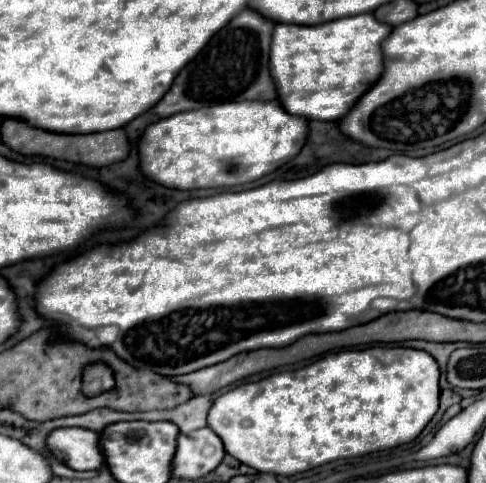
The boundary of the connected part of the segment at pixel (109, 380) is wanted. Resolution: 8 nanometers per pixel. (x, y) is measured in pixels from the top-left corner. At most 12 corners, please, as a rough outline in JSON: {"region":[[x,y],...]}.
{"region":[[91,364],[83,372],[83,394],[97,396],[115,388],[109,368]]}

